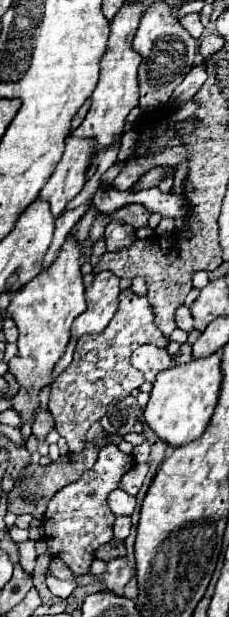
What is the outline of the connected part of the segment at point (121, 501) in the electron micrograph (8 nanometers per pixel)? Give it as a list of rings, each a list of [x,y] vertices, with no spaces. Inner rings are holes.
[[[117,488],[117,490],[111,492],[111,496],[109,496],[109,506],[111,506],[113,514],[117,514],[117,516],[131,514],[131,512],[135,510],[135,496],[129,496],[125,490]]]

